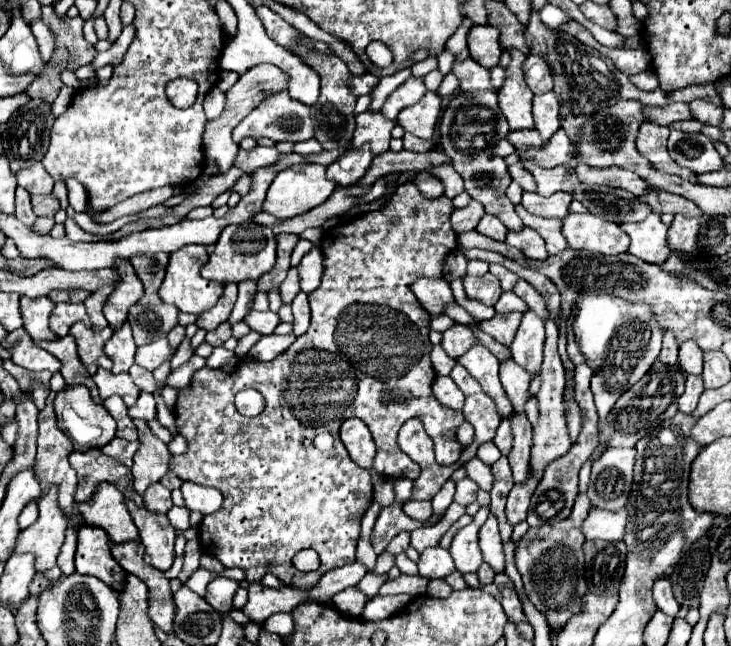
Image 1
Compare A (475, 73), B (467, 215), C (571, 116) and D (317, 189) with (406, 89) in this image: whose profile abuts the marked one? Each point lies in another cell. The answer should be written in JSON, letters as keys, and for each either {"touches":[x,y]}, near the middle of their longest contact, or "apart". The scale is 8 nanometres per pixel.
{"A":"apart","B":"apart","C":"apart","D":"apart"}

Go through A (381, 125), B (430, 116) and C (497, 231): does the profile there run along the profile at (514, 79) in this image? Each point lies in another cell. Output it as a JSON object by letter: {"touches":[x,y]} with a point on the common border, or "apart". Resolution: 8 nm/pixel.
{"A":"apart","B":"apart","C":"apart"}

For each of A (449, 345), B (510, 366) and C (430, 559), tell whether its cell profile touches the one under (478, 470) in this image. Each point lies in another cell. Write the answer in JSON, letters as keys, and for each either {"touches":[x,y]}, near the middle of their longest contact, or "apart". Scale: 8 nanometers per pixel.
{"A":"apart","B":"apart","C":"apart"}

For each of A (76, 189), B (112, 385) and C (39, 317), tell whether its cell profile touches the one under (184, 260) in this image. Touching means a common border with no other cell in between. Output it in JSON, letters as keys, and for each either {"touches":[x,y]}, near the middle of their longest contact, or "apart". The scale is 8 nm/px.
{"A":"apart","B":"apart","C":"apart"}

